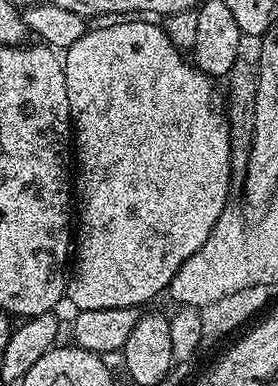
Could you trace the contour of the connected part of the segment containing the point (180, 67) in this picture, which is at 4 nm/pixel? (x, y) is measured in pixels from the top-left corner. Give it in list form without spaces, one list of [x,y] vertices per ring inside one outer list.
[[[123,18],[120,24],[111,24],[108,28],[92,27],[81,39],[73,42],[62,53],[65,90],[69,94],[69,110],[73,125],[73,160],[77,165],[77,175],[73,188],[77,193],[77,247],[73,252],[73,271],[67,282],[68,301],[76,304],[78,311],[106,310],[113,307],[138,309],[147,304],[154,296],[159,296],[171,287],[171,279],[181,264],[190,255],[203,247],[209,238],[214,223],[229,204],[227,191],[231,188],[231,125],[228,117],[215,109],[216,81],[199,68],[190,59],[187,60],[175,49],[173,41],[167,37],[162,23],[147,18]]]

